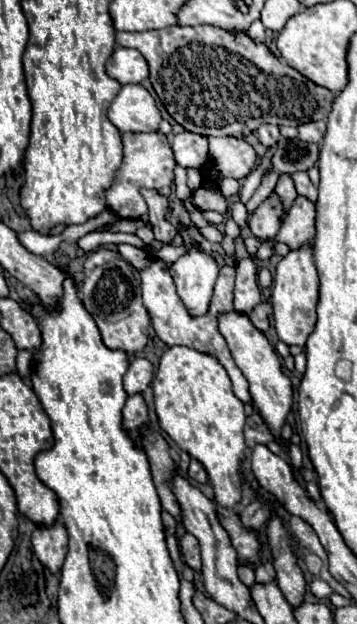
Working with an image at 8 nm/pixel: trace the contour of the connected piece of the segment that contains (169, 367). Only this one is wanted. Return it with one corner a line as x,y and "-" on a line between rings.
168,347
160,357
152,389
160,427
180,449
184,449
190,457
198,459
206,467
208,477
214,485
216,503
230,511
230,517
220,521
230,533
232,545
238,551
238,561
258,561
260,541
256,539
256,533
244,529
240,517
232,511
232,507
240,501
242,475
238,467
246,457
246,443
242,433
246,415
242,401
232,393
232,383
222,363
210,353
202,353
190,347

